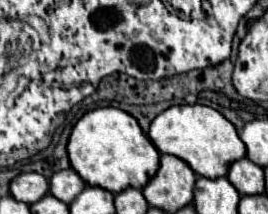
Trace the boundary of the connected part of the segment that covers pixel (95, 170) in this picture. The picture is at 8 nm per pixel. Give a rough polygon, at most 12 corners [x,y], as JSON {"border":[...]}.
{"border":[[88,111],[72,169],[112,193],[142,189],[160,153],[130,113]]}

